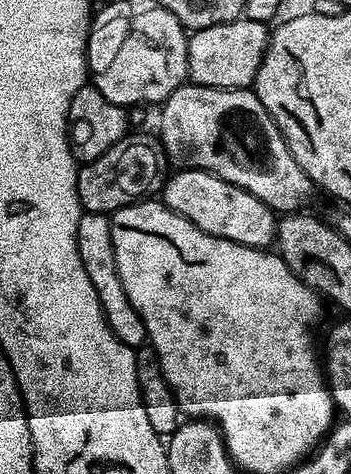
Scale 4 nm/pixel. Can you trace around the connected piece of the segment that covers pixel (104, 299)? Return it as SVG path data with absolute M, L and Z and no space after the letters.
M84 212L76 231L78 254L82 258L82 266L86 274L90 274L90 286L94 286L94 294L98 294L98 302L110 330L122 343L135 350L145 347L148 331L138 310L134 310L130 298L126 298L122 278L118 278L118 266L114 262L114 242L110 234L111 225L111 219L103 212Z

